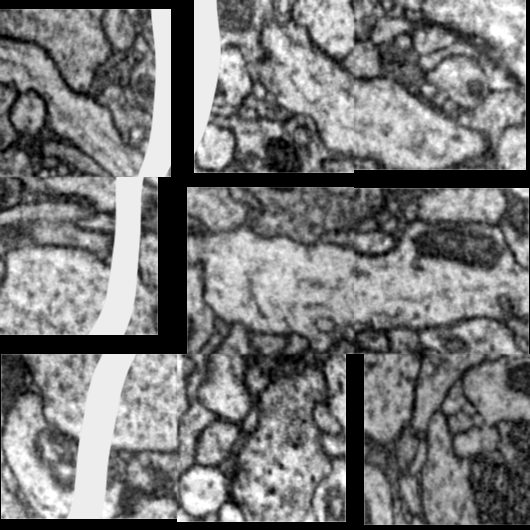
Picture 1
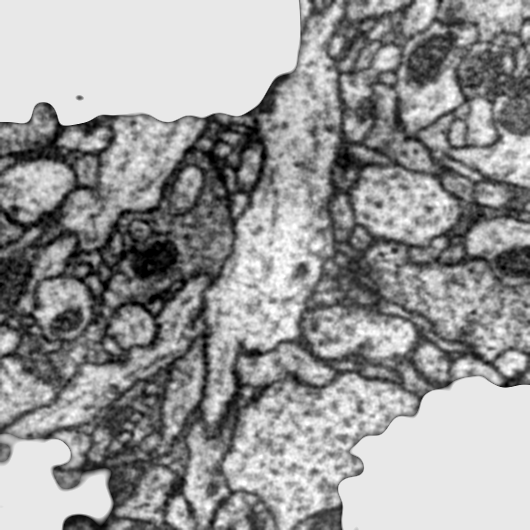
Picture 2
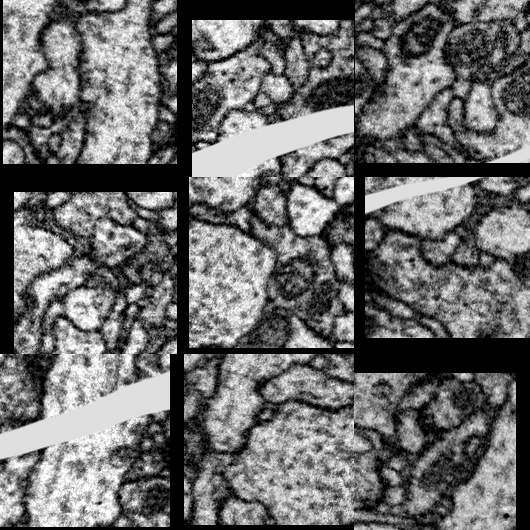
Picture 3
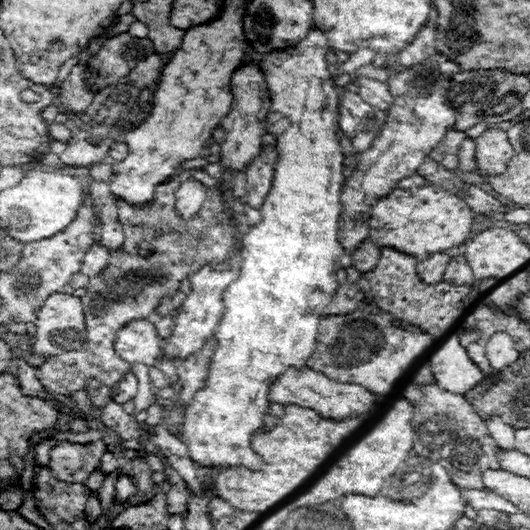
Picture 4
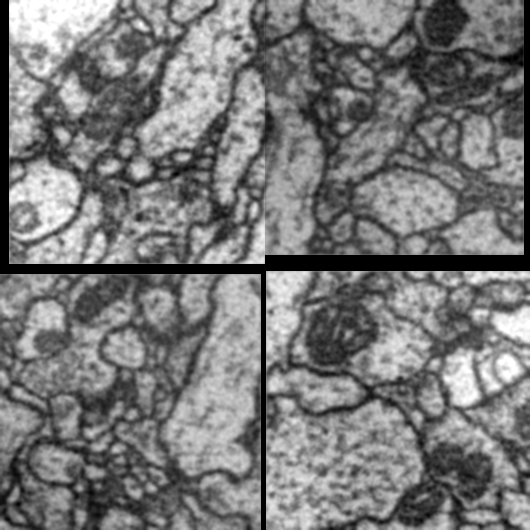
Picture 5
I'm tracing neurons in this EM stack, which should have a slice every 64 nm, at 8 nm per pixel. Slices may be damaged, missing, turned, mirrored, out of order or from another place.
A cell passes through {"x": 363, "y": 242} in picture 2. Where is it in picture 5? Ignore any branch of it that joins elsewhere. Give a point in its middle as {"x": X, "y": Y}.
{"x": 341, "y": 231}

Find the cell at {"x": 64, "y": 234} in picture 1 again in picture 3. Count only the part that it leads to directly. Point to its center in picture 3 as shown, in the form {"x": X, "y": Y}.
{"x": 209, "y": 489}

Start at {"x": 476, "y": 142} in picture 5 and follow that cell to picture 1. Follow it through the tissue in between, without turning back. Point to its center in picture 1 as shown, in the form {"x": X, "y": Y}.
{"x": 478, "y": 442}

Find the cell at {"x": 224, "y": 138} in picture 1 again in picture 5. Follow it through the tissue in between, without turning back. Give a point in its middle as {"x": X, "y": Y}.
{"x": 124, "y": 348}

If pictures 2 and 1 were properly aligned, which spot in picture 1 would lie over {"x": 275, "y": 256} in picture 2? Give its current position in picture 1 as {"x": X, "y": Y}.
{"x": 299, "y": 286}

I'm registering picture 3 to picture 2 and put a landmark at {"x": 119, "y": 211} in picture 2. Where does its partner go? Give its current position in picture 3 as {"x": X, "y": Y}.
{"x": 305, "y": 37}

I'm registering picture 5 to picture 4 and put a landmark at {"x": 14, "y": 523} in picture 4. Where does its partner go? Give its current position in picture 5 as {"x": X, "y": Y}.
{"x": 2, "y": 523}

